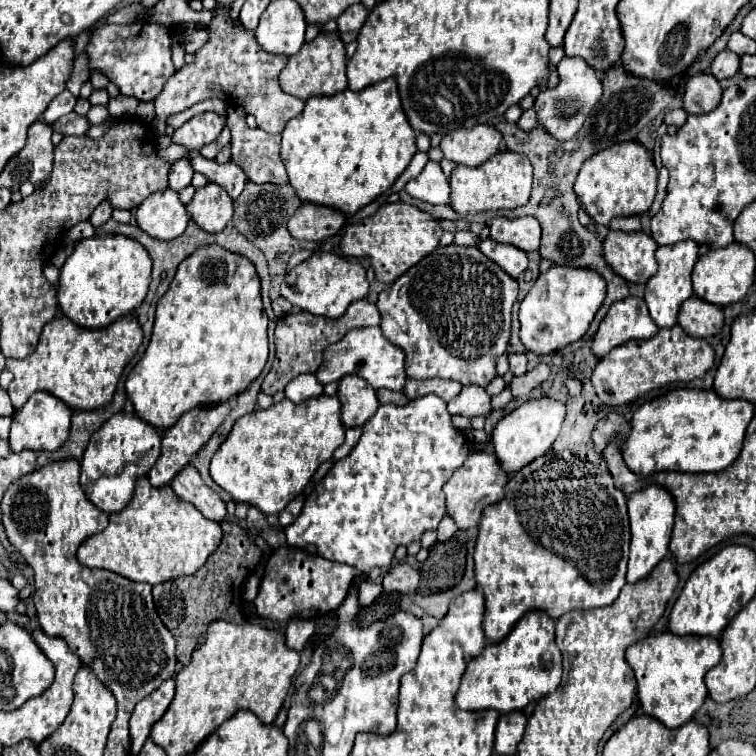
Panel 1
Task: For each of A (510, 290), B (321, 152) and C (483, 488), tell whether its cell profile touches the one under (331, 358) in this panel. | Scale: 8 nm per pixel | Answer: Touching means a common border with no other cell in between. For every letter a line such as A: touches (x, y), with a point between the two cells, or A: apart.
A: touches (396, 345)
B: apart
C: apart

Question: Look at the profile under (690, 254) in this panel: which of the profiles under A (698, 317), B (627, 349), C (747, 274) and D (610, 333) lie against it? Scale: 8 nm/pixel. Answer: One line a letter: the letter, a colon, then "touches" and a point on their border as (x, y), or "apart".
A: touches (681, 305)
B: touches (668, 327)
C: touches (691, 277)
D: touches (648, 312)

